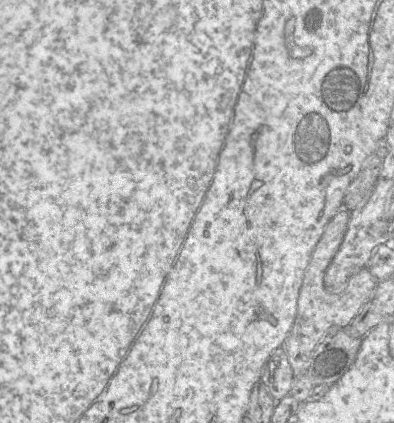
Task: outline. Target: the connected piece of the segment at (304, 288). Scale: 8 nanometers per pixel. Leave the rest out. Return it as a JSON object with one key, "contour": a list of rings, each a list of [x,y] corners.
{"contour":[[[342,208],[326,225],[316,244],[305,271],[297,300],[294,322],[283,342],[294,378],[306,375],[311,357],[318,343],[338,329],[346,329],[377,287],[378,280],[368,268],[360,269],[340,293],[330,293],[324,287],[324,275],[337,253],[347,230],[350,212]]]}

